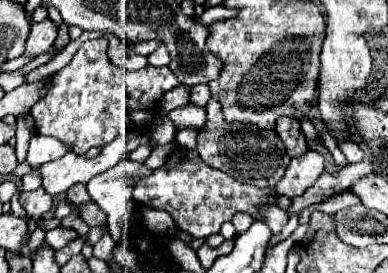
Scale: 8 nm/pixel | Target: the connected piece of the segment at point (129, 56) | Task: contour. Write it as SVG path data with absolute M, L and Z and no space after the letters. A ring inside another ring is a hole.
M106 34L108 44L108 58L114 66L122 68L122 70L140 70L148 64L148 60L144 56L138 56L132 48L128 48L118 36L114 34Z

